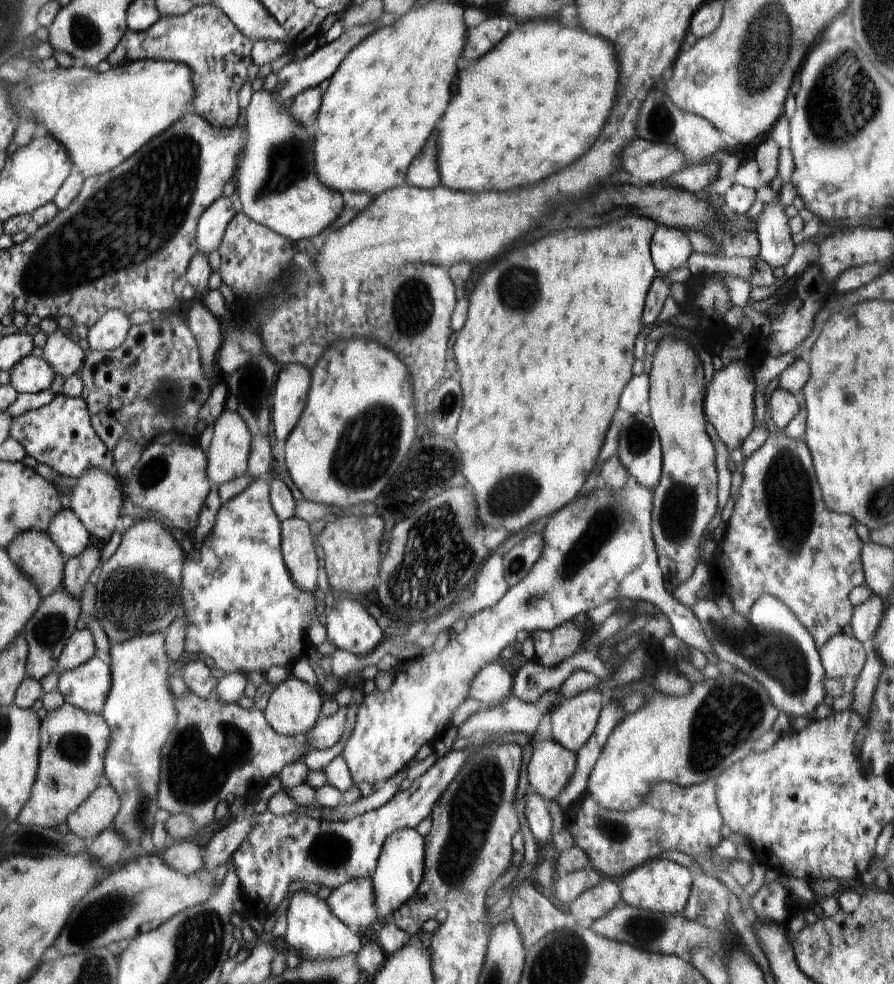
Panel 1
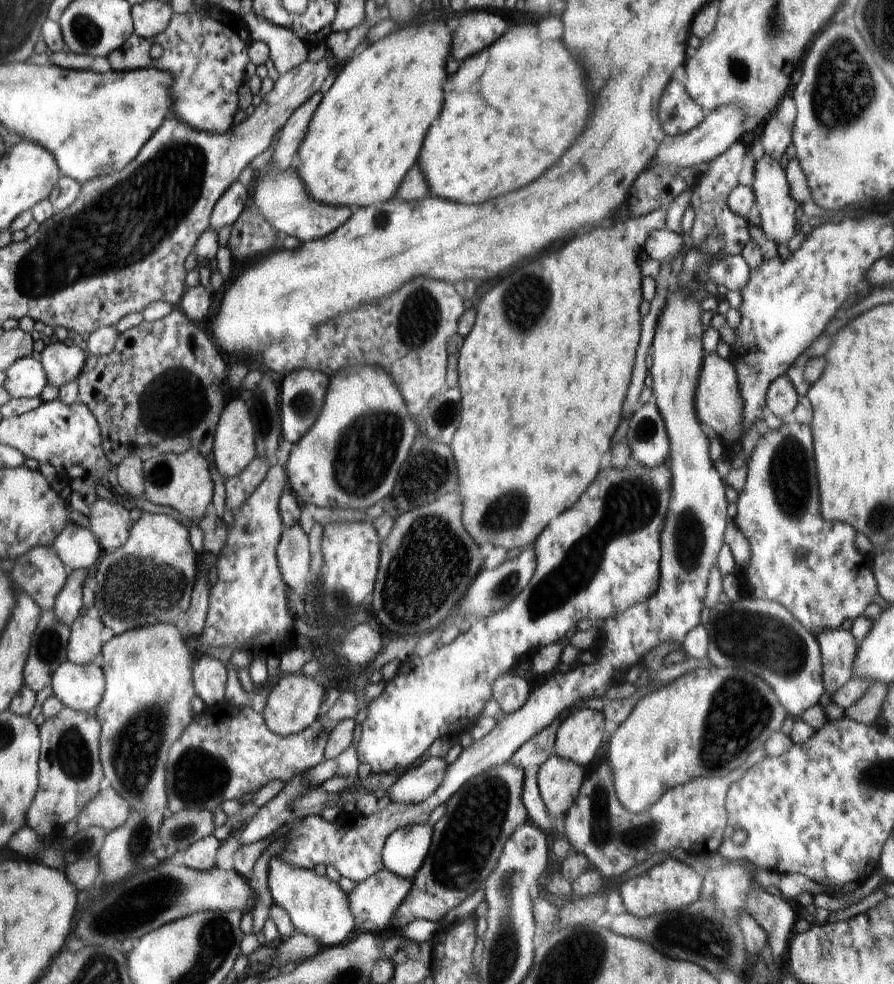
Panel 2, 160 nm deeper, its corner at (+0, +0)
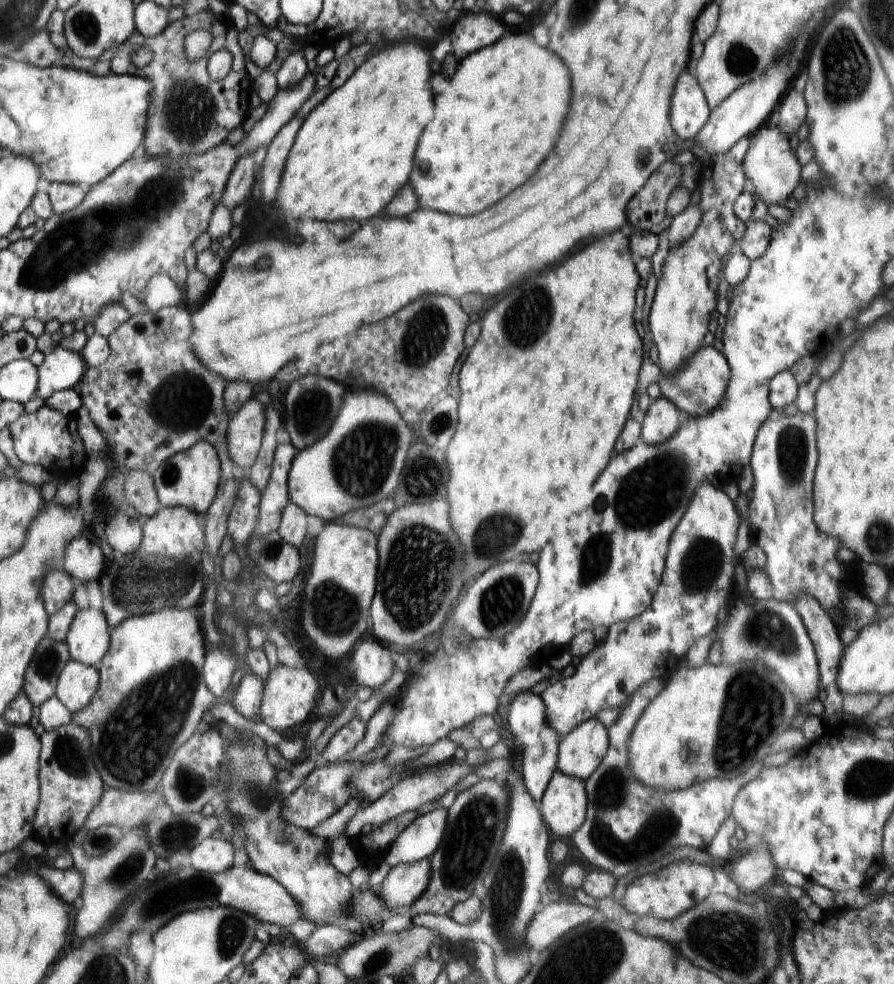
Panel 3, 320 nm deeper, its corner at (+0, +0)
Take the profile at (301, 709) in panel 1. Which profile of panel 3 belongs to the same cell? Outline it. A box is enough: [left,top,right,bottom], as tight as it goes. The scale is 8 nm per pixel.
[260,666,318,732]

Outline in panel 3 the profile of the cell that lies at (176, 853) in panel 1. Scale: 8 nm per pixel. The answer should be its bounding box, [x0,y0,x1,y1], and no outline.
[189,837,234,874]

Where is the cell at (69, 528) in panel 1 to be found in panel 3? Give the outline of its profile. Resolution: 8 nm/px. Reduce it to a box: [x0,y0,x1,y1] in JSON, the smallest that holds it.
[61,536,106,583]

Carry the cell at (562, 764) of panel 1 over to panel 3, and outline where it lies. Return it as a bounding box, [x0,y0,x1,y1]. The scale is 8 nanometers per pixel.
[539,770,587,841]

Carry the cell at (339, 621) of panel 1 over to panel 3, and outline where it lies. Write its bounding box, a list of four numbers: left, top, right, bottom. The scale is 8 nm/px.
[349,638,394,692]

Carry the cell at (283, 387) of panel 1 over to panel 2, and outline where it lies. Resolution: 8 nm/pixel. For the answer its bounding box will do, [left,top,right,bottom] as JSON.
[279,369,328,444]

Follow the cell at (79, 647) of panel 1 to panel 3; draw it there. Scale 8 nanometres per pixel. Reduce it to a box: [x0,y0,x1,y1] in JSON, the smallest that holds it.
[66,605,111,667]

